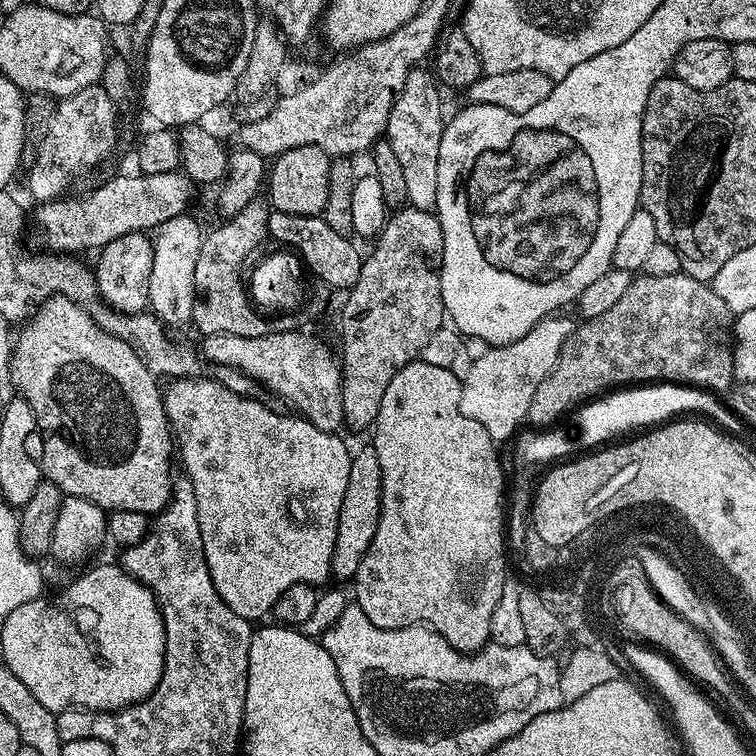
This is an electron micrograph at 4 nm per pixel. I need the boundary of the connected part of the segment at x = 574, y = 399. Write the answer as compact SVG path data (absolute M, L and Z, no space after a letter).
M682 270L661 277L647 276L645 274L637 275L635 279L633 279L630 290L626 290L626 294L622 294L622 299L620 299L611 310L606 310L606 314L598 314L598 318L584 320L583 323L581 323L581 328L580 325L573 327L570 338L566 338L566 342L562 346L560 358L556 361L556 369L546 378L542 378L538 390L534 390L534 398L530 398L530 410L528 411L527 423L529 425L544 424L540 426L555 425L552 423L554 423L563 412L570 411L569 413L571 413L573 410L579 409L585 402L591 401L601 394L607 394L613 390L620 390L625 386L643 386L649 382L690 384L694 388L706 388L708 391L717 394L724 394L724 391L727 393L734 384L734 362L732 361L732 349L734 347L734 337L732 335L733 323L734 314L726 306L726 302L722 302L722 298L718 298L718 294L714 294L712 287L705 283L705 281L696 280L693 276L687 276Z

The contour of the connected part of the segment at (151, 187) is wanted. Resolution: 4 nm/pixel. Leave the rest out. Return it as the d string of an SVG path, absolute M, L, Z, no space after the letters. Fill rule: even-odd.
M183 170L166 174L135 174L116 176L105 183L97 183L98 191L84 203L45 203L40 212L40 224L49 232L48 240L57 244L64 254L78 254L82 248L99 250L114 238L131 232L147 233L159 228L162 222L181 215L192 200L192 181ZM149 228L149 229L148 229Z

